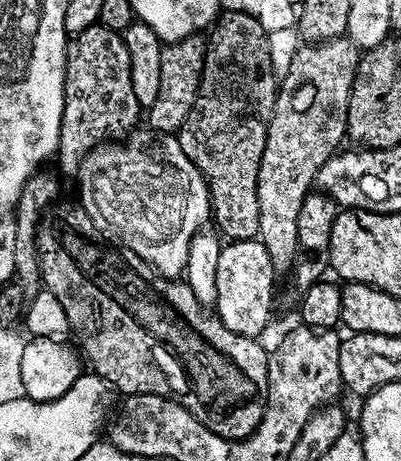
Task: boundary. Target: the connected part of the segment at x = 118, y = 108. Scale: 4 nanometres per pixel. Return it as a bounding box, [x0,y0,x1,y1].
[58,23,141,163]

